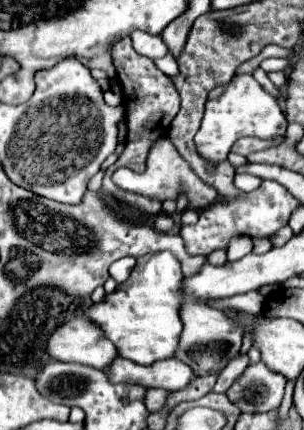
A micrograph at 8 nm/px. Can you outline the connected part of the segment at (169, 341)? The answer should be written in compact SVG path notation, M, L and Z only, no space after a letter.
M151 253L149 257L139 257L131 277L117 285L115 293L109 293L101 303L93 303L85 317L93 321L109 341L113 341L119 357L139 365L151 365L159 359L169 359L173 357L181 335L181 279L181 263L177 257L173 257L173 253Z

